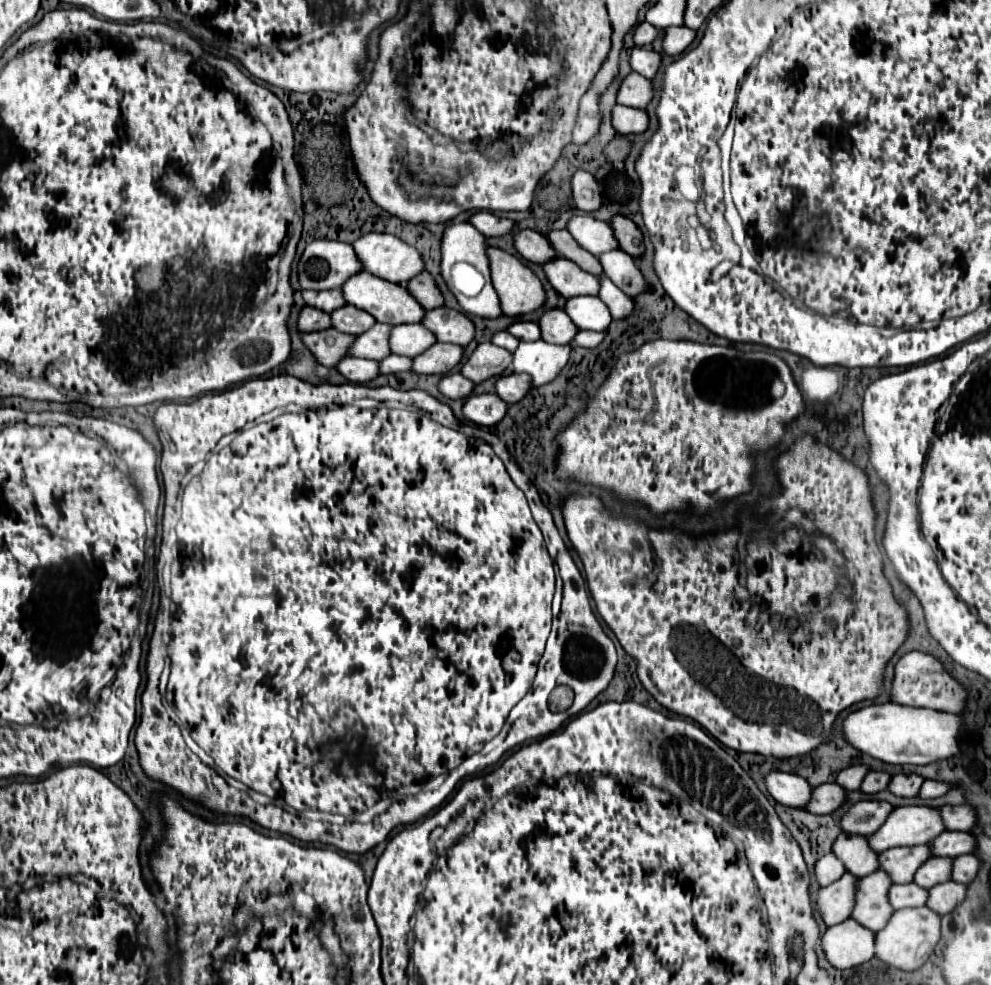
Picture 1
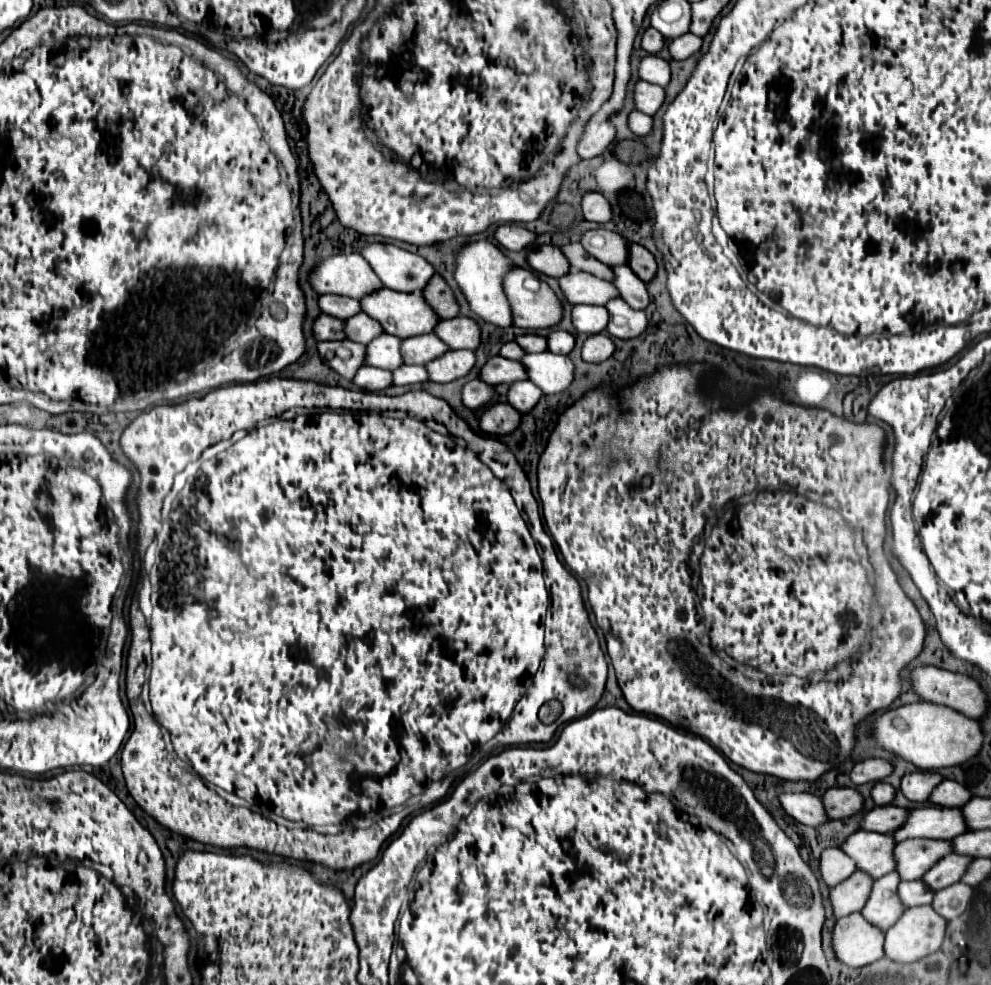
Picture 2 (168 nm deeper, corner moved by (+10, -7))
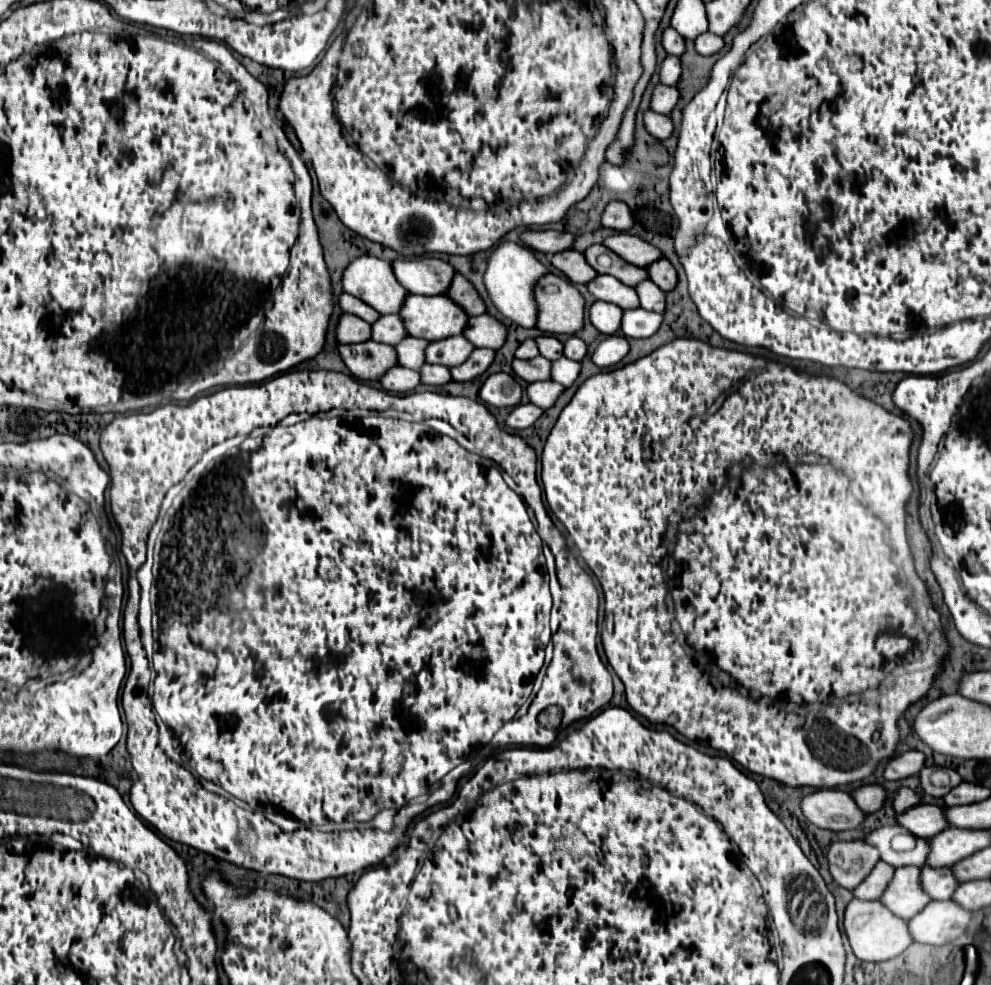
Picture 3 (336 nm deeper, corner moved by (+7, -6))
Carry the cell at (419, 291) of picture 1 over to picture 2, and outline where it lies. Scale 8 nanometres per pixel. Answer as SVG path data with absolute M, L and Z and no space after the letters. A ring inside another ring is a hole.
M434 274L430 278L430 282L426 284L424 300L432 306L432 310L440 318L454 318L454 316L458 316L458 304L454 300L454 294L452 294L448 284L438 274Z

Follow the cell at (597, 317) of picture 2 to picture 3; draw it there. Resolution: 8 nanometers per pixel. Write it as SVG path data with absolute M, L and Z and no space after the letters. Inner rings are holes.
M595 301L589 309L591 313L591 323L603 333L603 335L613 335L621 327L621 317L623 309L615 307L613 303L607 301Z

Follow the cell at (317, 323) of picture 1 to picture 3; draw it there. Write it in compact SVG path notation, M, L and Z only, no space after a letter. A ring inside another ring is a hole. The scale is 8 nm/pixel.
M341 315L337 325L337 341L339 343L361 343L371 339L371 325L355 315Z

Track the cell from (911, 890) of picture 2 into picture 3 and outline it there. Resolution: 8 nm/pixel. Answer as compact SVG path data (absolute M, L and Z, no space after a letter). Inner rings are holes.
M923 867L921 881L925 891L931 895L931 899L951 899L955 889L959 887L959 881L955 879L951 867Z

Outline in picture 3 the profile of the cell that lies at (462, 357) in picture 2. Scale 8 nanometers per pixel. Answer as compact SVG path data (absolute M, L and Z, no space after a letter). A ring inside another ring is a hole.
M475 349L471 357L457 367L451 367L453 381L471 381L487 371L487 367L493 363L495 351L493 349Z

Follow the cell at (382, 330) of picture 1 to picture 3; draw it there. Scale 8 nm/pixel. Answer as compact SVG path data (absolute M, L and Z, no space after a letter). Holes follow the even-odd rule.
M417 337L403 339L403 343L395 345L397 355L399 355L399 365L419 371L425 365L425 347L427 345L429 345L427 339L417 339Z

